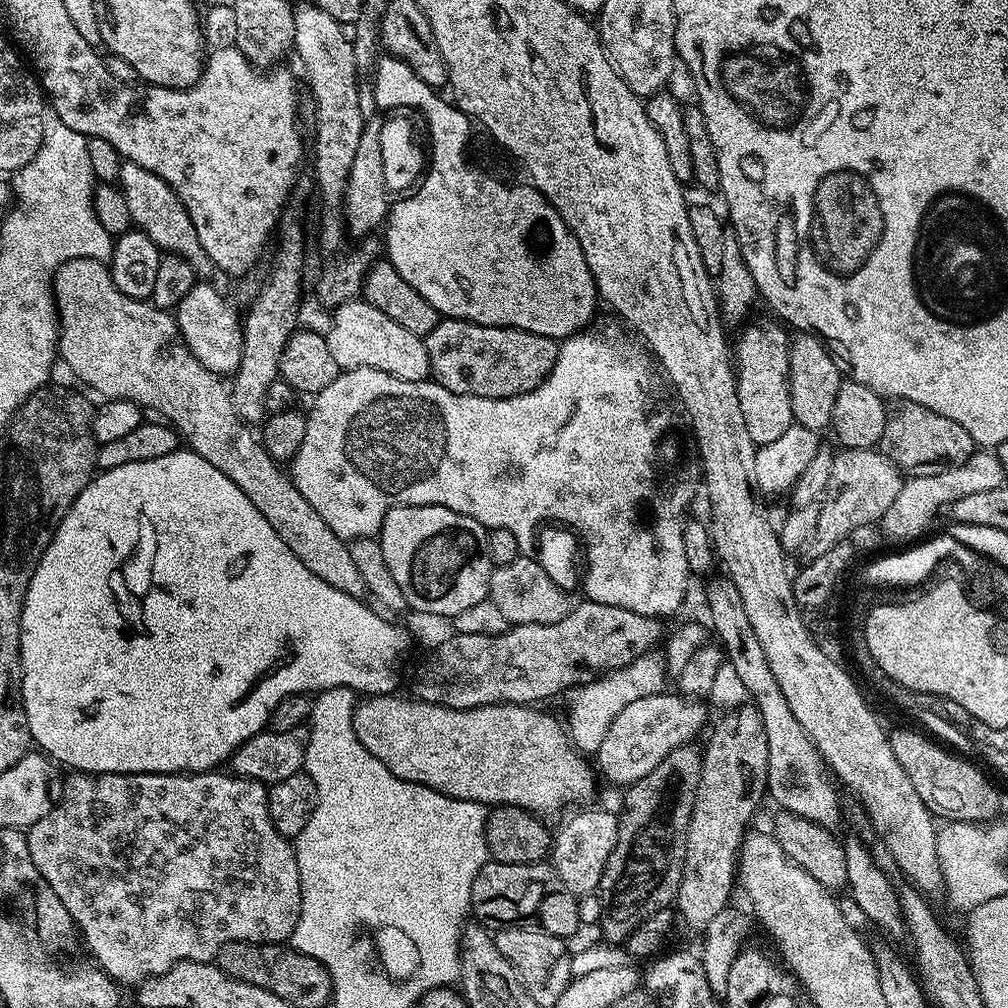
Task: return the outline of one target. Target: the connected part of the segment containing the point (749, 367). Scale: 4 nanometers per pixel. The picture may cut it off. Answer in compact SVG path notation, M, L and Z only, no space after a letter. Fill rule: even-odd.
M775 319L754 320L739 329L740 341L734 344L734 371L738 406L746 421L746 431L754 443L763 446L786 434L794 422L788 385L791 346L789 329L783 323Z

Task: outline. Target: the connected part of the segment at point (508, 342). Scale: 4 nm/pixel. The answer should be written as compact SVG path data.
M441 318L438 326L434 326L434 330L430 330L430 334L424 337L424 345L428 355L428 371L431 379L446 386L446 390L454 394L503 400L509 400L518 394L526 394L537 388L550 374L550 370L554 370L554 362L558 358L560 349L560 344L550 336L517 328L499 328L451 318Z

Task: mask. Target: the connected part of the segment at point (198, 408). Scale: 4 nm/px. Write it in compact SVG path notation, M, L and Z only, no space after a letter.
M74 258L70 262L66 262L54 273L54 299L56 302L56 310L60 317L60 338L58 341L58 356L64 364L81 380L84 384L89 384L94 391L100 395L100 398L110 400L129 400L135 404L139 404L141 408L154 407L160 413L166 414L170 424L177 432L180 433L183 443L187 445L193 452L197 452L202 458L206 458L206 462L210 462L210 466L218 466L218 470L222 470L222 474L226 474L226 478L230 478L230 482L234 482L234 486L238 486L238 490L242 490L242 494L246 494L246 498L250 498L250 502L254 502L254 506L258 506L258 510L262 510L262 518L266 518L266 522L270 522L270 526L274 526L274 530L278 530L278 538L282 538L282 542L286 542L286 546L290 546L290 550L294 550L294 554L298 554L298 558L306 566L306 570L313 572L318 578L322 578L322 582L326 582L330 586L334 586L334 590L342 590L346 594L357 598L365 595L366 589L362 578L358 574L358 566L354 566L354 558L352 557L351 547L345 541L338 538L338 534L334 534L334 530L330 530L330 526L326 526L326 522L322 522L322 514L318 514L318 510L314 510L314 506L310 506L310 502L306 502L306 498L302 498L302 494L296 488L295 482L292 481L291 475L285 471L280 472L281 468L277 461L270 458L270 454L264 449L261 437L256 436L251 427L240 419L239 414L234 410L234 402L232 394L227 383L224 384L219 375L210 370L206 370L206 366L202 366L202 362L198 362L198 358L194 358L194 354L187 346L184 345L180 335L179 326L176 324L176 317L167 308L155 308L148 300L135 300L126 294L122 294L122 290L118 290L118 286L114 286L114 278L112 277L109 265L102 260L95 258Z

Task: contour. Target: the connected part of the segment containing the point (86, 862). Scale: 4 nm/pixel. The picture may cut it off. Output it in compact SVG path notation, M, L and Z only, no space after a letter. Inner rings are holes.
M213 770L211 772L193 772L191 774L177 774L175 772L102 772L99 774L89 774L86 772L76 772L64 784L64 793L59 793L58 799L53 803L46 815L38 822L34 822L31 828L27 829L28 849L30 850L30 858L34 862L36 869L42 874L42 878L46 878L46 882L50 882L50 886L54 890L54 894L58 894L58 898L62 898L62 906L66 906L66 910L70 914L72 923L79 935L82 937L82 944L92 951L91 959L94 961L95 967L98 967L106 973L110 979L115 980L117 985L132 984L138 986L142 981L148 980L151 976L161 976L166 970L170 970L178 962L189 960L190 962L202 962L207 964L215 961L218 950L222 950L222 946L226 942L258 942L259 944L278 944L287 941L292 935L294 926L300 917L300 875L298 874L298 862L296 861L296 849L293 841L276 829L274 822L270 818L270 810L268 809L268 788L258 783L256 780L248 780L244 776L235 774L227 774L223 776L223 771Z

